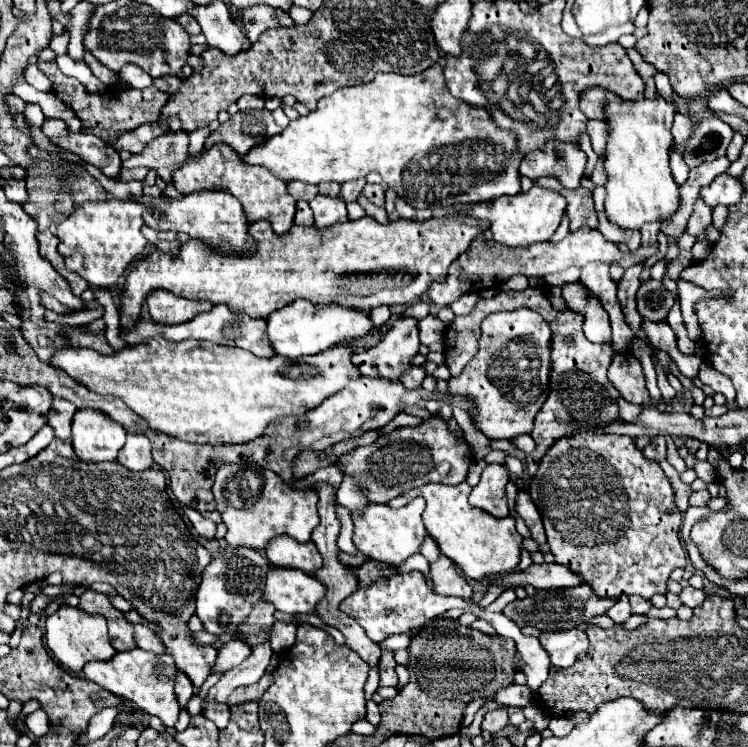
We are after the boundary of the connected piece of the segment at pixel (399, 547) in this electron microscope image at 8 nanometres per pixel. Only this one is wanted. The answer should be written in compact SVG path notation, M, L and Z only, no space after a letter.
M421 497L411 499L405 507L399 507L399 509L391 509L387 505L379 505L379 503L369 503L363 511L353 515L355 547L373 561L379 561L379 563L385 563L391 567L399 567L401 563L405 563L407 557L419 553L419 549L427 537L427 529L423 527L423 521L421 521L423 509L425 509L425 501Z

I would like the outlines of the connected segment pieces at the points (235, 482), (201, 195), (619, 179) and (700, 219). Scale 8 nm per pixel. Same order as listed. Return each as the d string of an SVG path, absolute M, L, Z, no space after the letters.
M241 463L223 465L217 471L213 495L217 511L227 525L225 541L231 547L251 547L261 553L265 551L267 543L279 535L289 535L295 541L305 543L319 525L317 493L313 489L293 489L269 469L251 469Z
M195 191L191 195L185 195L183 199L171 199L171 197L149 197L149 195L129 195L127 199L145 203L151 207L151 225L155 229L173 229L177 233L187 233L189 237L203 239L205 243L213 247L221 247L223 251L253 251L255 243L247 235L247 219L243 215L241 203L225 191Z
M663 97L645 99L645 101L613 101L605 107L605 115L609 119L609 143L605 151L605 169L609 175L607 181L607 199L605 213L607 219L621 229L641 229L649 221L671 221L675 211L679 209L679 185L675 183L669 169L669 147L673 145L671 123L677 107Z
M697 199L697 203L695 203L695 211L693 211L693 215L689 217L689 223L687 223L687 227L685 227L685 231L689 233L689 235L693 235L697 241L707 241L707 227L711 227L711 211L709 211L709 207L701 201L701 199Z

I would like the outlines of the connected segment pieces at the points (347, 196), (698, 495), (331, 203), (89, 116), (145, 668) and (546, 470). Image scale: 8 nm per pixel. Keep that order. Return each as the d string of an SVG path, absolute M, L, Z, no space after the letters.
M355 179L355 181L347 181L341 185L341 197L351 203L357 201L357 197L363 195L363 187L365 187L365 179Z
M706 489L693 492L689 499L689 506L706 507L710 498L711 495Z
M317 195L311 203L311 211L315 217L317 229L327 229L335 223L343 223L349 219L347 205L341 197L329 197L329 195Z
M51 61L51 63L37 63L37 65L53 81L53 85L57 87L59 99L67 107L71 107L75 111L75 115L81 119L83 129L87 129L87 127L95 129L95 135L101 137L103 141L115 139L117 133L121 133L121 131L131 131L131 129L135 129L135 127L139 127L143 123L157 121L159 119L159 111L163 109L163 105L169 99L169 95L163 93L163 91L159 91L155 85L145 87L145 89L121 89L121 87L115 85L113 91L111 91L111 95L109 93L105 93L105 95L91 95L91 93L87 93L83 89L83 85L77 79L65 77L57 69L55 61Z
M143 649L123 651L123 653L113 655L109 661L93 661L83 667L83 677L87 681L101 685L103 689L133 703L135 707L147 711L149 715L159 717L167 727L175 725L179 711L181 711L177 703L177 695L173 691L175 673L177 673L177 667L171 655L157 655L157 653L143 651Z
M583 431L583 433L573 433L567 437L561 437L541 459L541 465L535 473L535 477L531 479L531 487L529 487L529 495L533 497L543 523L545 523L545 531L547 531L547 543L551 547L551 553L555 555L555 563L565 565L569 571L575 571L577 575L583 575L583 583L591 585L595 595L603 595L603 599L619 599L623 595L631 597L631 595L639 595L643 599L651 599L655 593L667 593L667 579L671 575L673 569L685 567L687 565L687 551L681 545L679 539L679 527L683 521L683 513L679 511L679 507L675 505L675 493L671 487L671 481L667 479L667 475L663 473L663 469L653 463L647 461L639 449L635 449L635 441L627 435L595 435L591 431Z

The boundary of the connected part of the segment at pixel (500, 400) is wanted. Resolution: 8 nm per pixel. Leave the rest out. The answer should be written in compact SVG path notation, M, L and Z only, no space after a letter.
M515 309L505 313L493 313L481 323L481 339L479 339L479 351L471 363L467 363L465 371L459 377L449 379L449 393L451 395L463 395L465 399L471 399L473 409L471 417L473 423L489 437L489 439L507 439L513 441L521 433L531 433L533 419L539 413L541 405L545 403L549 395L549 343L551 331L545 319L531 311L531 309Z

